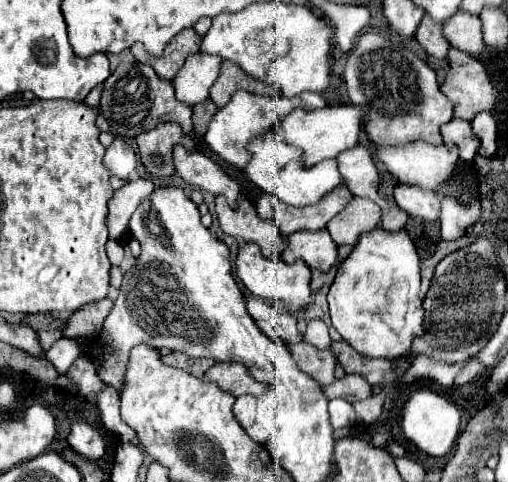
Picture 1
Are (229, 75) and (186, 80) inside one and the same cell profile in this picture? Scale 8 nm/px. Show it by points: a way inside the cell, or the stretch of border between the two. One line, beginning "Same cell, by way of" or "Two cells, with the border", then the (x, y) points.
Two cells, with the border (210, 100), (210, 92), (212, 91), (213, 85), (215, 84), (217, 77), (219, 76), (220, 64), (222, 63), (222, 60)

